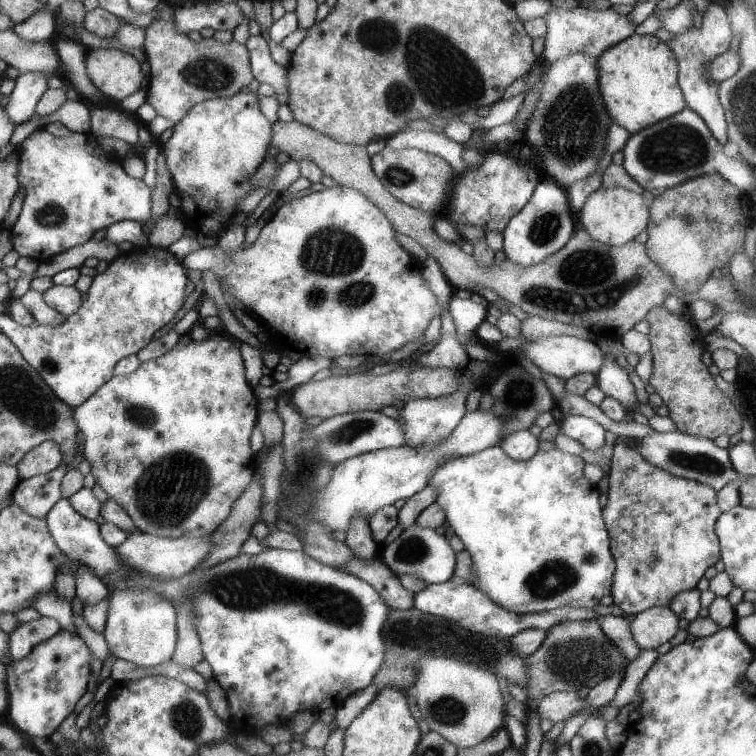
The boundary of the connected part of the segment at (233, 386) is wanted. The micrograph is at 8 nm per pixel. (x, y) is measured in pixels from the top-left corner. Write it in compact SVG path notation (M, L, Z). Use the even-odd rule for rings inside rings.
M214 333L205 340L196 342L192 340L192 342L188 345L182 345L182 343L176 345L170 352L164 354L160 358L143 362L140 365L138 370L131 372L127 375L114 375L110 378L109 381L106 381L104 385L101 386L100 389L97 390L96 393L93 394L85 403L82 403L80 406L77 406L76 409L73 410L73 418L77 423L77 427L79 432L85 438L84 450L83 450L83 458L89 462L91 466L91 472L95 478L95 484L98 484L104 489L104 492L108 494L109 497L112 497L118 504L121 504L124 507L124 510L130 515L130 518L134 521L135 527L140 533L148 533L154 536L159 537L203 537L206 535L212 535L213 532L229 517L229 514L233 510L233 506L236 502L238 502L239 498L241 498L242 494L246 489L249 488L250 484L253 482L252 476L254 476L254 454L252 454L250 437L254 427L257 425L259 420L258 414L258 402L256 402L256 395L252 392L252 388L250 388L250 383L246 380L246 376L244 376L244 362L242 362L242 355L239 349L240 342L235 338L231 337L227 333Z

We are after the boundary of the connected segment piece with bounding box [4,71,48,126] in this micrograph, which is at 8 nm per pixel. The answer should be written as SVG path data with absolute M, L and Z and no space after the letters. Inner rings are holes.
M28 71L15 80L16 88L9 94L9 103L4 107L9 117L19 126L32 118L37 102L48 88L44 73Z

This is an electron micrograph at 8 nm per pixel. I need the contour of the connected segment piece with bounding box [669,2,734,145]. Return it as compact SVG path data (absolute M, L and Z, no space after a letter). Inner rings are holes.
M710 4L703 18L701 28L695 28L685 35L673 35L669 46L677 55L677 66L680 68L680 85L684 91L685 101L688 107L697 111L709 125L713 135L725 145L729 141L729 125L726 118L725 107L722 106L721 98L718 96L718 85L705 76L707 64L718 55L728 51L732 42L733 29L729 21L729 14L725 8L718 4Z

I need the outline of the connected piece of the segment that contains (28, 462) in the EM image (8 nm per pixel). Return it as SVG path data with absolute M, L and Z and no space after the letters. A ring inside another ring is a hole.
M44 441L35 446L25 454L22 462L15 467L18 469L19 477L27 479L39 474L53 471L61 464L63 452L54 441Z

